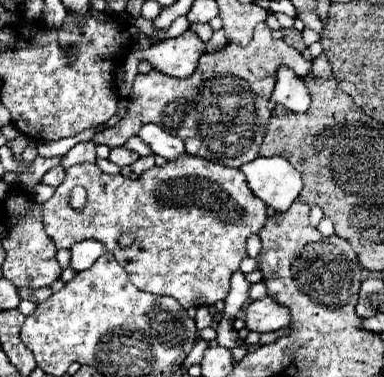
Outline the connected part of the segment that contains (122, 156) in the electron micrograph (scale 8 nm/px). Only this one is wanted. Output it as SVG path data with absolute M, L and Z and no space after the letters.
M114 147L114 149L110 151L110 157L108 157L108 159L110 159L112 163L124 167L124 165L132 165L132 163L138 159L138 155L136 155L134 151L128 151L126 147Z

